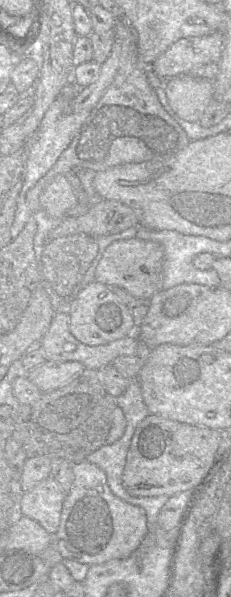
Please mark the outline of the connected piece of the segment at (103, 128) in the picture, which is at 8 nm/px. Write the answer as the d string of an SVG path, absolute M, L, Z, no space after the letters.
M126 17L115 18L115 41L120 44L119 68L111 85L90 111L79 133L61 153L50 170L28 190L26 203L33 211L42 209L40 196L57 175L90 169L105 171L125 163L166 160L183 150L189 138L178 122L163 108L148 82L148 67L138 56L137 33Z

